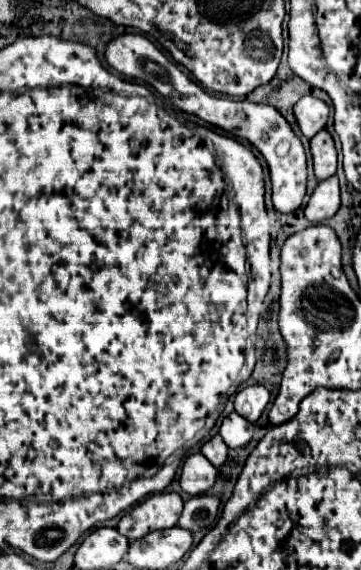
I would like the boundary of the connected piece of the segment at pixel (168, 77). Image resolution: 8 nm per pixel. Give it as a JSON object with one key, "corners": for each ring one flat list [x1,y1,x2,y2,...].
{"corners":[[127,33,117,39,111,39,105,45,105,59,121,75,139,79,155,87,163,97,169,97,171,103,181,111,199,115,203,121,217,125,229,131,232,136,246,140,253,147,257,147,269,165,275,209,281,213,293,213,295,209,301,207,307,189,307,155,303,143,275,107,251,101,231,101,227,97,209,95,195,81,191,81,175,63,171,63,145,35,139,33]]}

